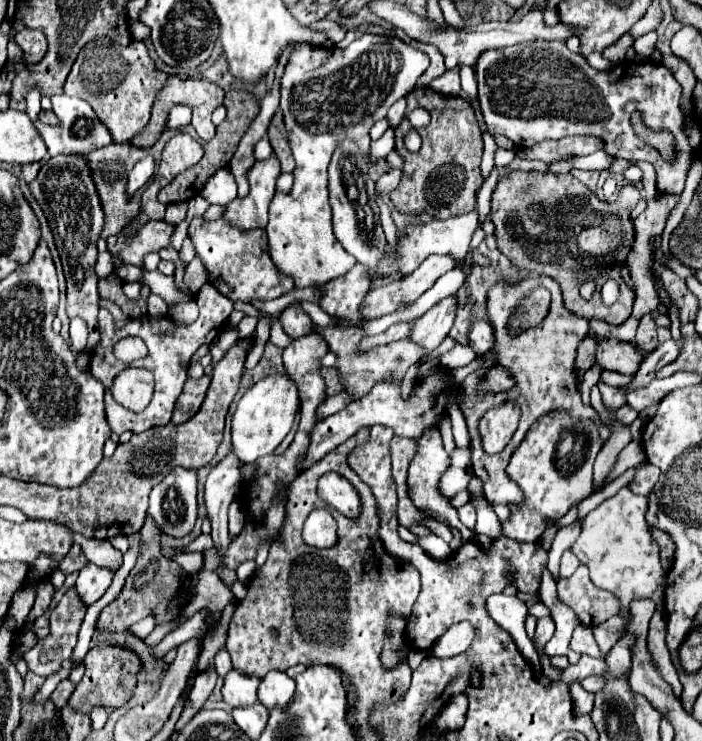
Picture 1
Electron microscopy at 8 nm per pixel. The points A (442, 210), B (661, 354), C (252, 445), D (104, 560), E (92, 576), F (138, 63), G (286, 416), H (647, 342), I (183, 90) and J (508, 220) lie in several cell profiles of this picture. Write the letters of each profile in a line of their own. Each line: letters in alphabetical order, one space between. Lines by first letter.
A
B
C G
D
E
F
H
I
J

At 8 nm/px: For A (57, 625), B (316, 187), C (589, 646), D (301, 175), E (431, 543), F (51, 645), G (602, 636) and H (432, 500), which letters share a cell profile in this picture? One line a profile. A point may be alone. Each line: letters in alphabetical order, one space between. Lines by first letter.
A F
B D
C
E
G
H

